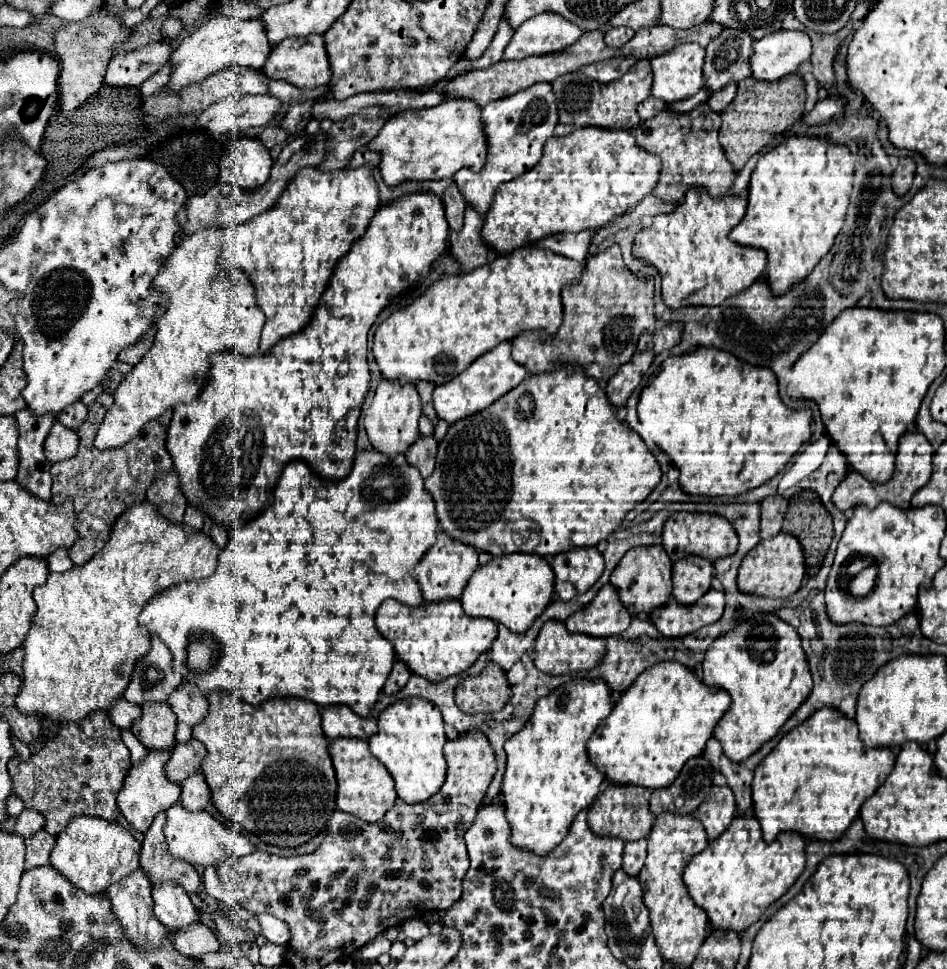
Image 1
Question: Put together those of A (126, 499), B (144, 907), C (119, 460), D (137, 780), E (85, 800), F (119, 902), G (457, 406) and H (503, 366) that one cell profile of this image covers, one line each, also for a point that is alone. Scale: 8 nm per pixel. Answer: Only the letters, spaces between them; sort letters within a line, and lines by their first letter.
A C
B F
D
E
G H

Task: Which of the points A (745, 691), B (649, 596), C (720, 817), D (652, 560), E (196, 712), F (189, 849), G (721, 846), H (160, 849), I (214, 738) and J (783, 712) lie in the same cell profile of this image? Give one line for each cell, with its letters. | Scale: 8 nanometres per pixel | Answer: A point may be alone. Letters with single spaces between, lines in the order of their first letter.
A J
B D
C
E
F
G
H
I

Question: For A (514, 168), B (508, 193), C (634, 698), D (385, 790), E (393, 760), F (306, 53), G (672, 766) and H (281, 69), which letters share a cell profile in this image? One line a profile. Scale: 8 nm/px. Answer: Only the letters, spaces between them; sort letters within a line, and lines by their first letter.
A
B
C G
D
E
F H

